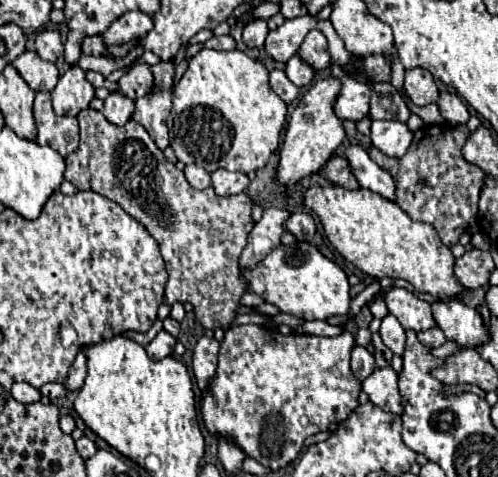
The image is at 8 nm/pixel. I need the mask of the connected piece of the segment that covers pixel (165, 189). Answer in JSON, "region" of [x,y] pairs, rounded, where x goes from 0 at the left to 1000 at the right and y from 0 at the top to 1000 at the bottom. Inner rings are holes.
{"region":[[[185,226],[157,239],[157,260],[161,302],[157,314],[131,333],[129,373],[159,400],[187,398],[229,419],[317,507],[341,579],[329,608],[329,637],[382,633],[410,688],[462,688],[482,625],[498,612],[498,595],[478,558],[478,541],[510,474],[498,407],[486,403],[446,415],[434,411],[426,394],[390,398],[373,382],[369,361],[329,335],[325,314],[305,294],[281,294],[281,319],[257,335],[237,331],[229,348],[229,319],[241,302],[245,268],[221,260]]]}

